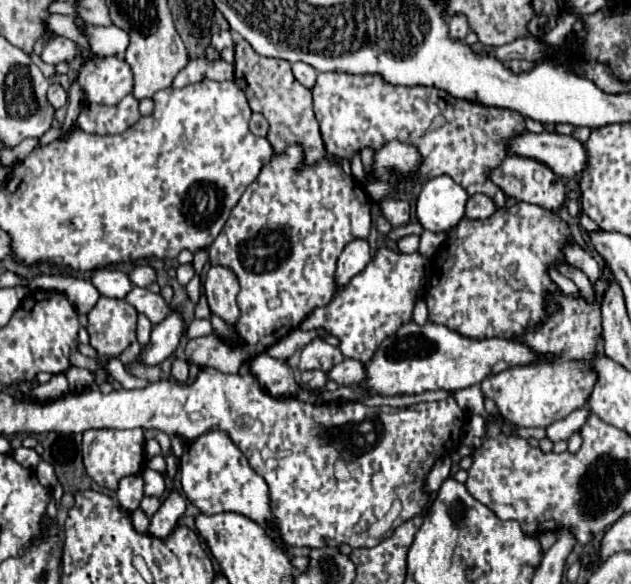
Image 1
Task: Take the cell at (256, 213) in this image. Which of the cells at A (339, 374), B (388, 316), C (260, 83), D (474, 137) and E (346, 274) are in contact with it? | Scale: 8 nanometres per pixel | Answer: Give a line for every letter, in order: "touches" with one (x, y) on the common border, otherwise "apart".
A: apart
B: touches (315, 309)
C: touches (304, 152)
D: touches (332, 157)
E: touches (339, 256)

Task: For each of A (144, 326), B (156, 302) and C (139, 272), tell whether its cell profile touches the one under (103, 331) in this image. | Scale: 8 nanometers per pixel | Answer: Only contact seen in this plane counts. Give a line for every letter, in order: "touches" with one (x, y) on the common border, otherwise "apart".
A: touches (136, 326)
B: touches (132, 305)
C: apart

